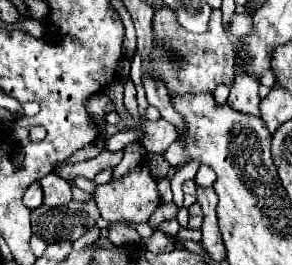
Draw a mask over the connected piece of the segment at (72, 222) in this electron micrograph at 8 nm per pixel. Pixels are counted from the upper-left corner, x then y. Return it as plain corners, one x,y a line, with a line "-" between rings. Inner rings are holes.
90,198
88,202
72,200
66,206
50,208
40,206
32,210
32,234
42,238
46,244
56,244
64,240
78,240
90,228
96,226
100,210

